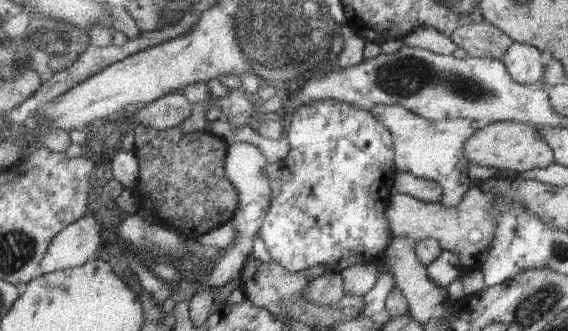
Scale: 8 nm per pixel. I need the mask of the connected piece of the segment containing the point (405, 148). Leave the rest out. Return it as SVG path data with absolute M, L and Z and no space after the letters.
M398 104L375 105L371 114L390 132L393 139L394 167L397 171L410 172L417 178L431 178L443 191L440 202L445 208L455 208L474 185L464 173L472 165L463 154L465 143L482 126L471 119L456 118L429 122L414 115Z

